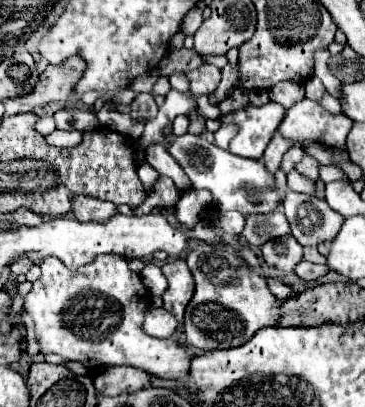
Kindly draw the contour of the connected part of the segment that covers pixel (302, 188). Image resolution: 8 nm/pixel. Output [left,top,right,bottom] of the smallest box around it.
[287,170,315,196]

